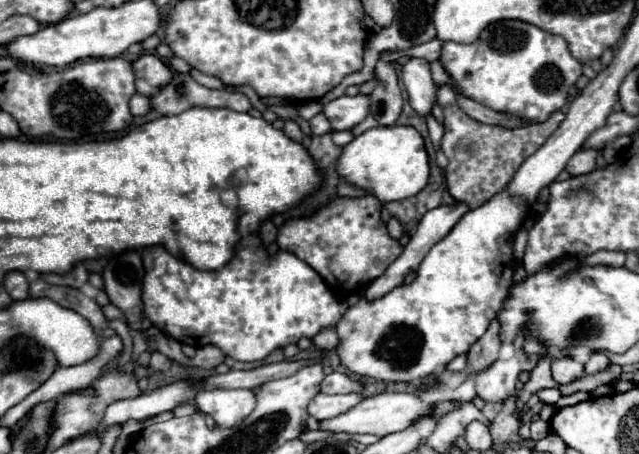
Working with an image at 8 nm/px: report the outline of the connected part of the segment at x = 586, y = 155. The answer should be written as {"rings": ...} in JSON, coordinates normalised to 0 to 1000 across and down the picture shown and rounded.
{"rings":[[[906,328],[887,363],[887,377],[894,385],[919,385],[931,372],[931,355],[934,355],[934,328]]]}

